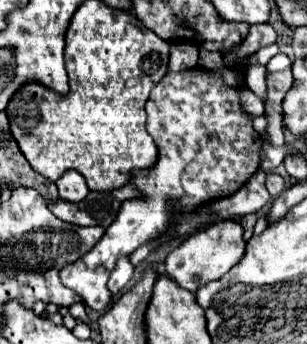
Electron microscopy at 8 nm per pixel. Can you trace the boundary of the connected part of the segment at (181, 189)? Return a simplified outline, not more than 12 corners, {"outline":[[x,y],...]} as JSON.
{"outline":[[168,72],[146,102],[158,160],[104,238],[60,270],[106,312],[110,268],[182,214],[232,196],[264,142],[238,86]]}

